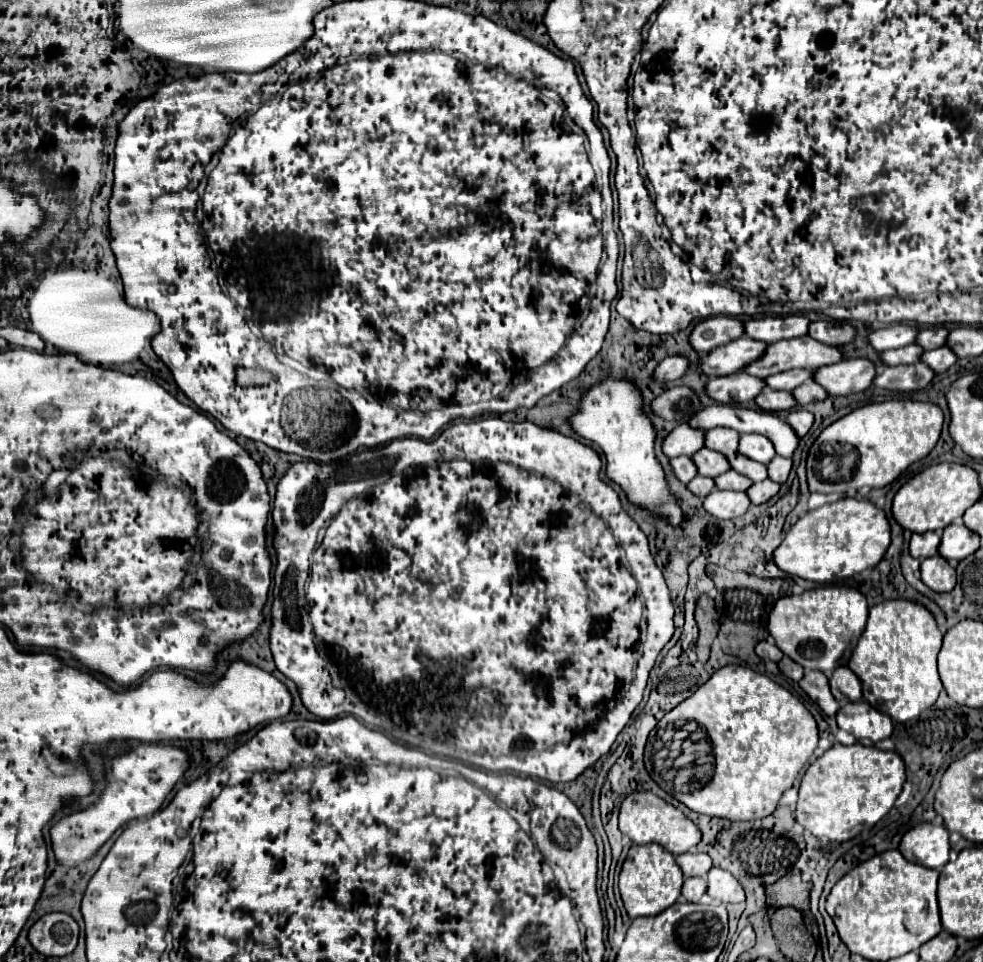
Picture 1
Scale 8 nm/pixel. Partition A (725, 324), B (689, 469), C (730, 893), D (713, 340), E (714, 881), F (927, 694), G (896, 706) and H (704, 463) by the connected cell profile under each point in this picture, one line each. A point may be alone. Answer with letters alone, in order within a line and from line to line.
A D
B
C E
F G
H

